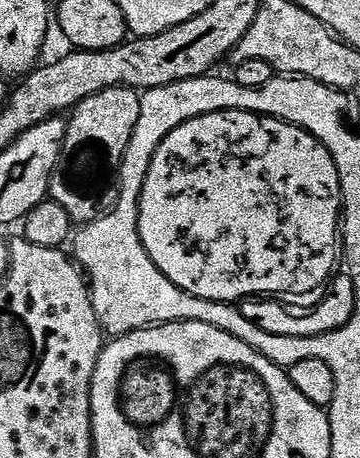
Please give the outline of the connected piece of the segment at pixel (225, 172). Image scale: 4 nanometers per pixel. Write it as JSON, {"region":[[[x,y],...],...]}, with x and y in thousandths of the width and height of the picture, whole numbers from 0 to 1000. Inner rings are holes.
{"region":[[[622,238],[606,247],[514,264],[475,295],[442,312],[425,334],[419,365],[408,373],[408,391],[397,400],[392,441],[386,443],[386,513],[408,557],[508,635],[536,648],[575,657],[658,662],[672,653],[697,653],[722,644],[775,644],[764,640],[831,640],[842,624],[864,614],[911,616],[928,603],[925,576],[942,570],[942,476],[950,472],[947,393],[931,365],[931,347],[919,347],[919,330],[875,303],[847,282],[814,273],[803,264],[778,264],[769,255],[728,255],[722,247],[689,247],[661,238]]]}

